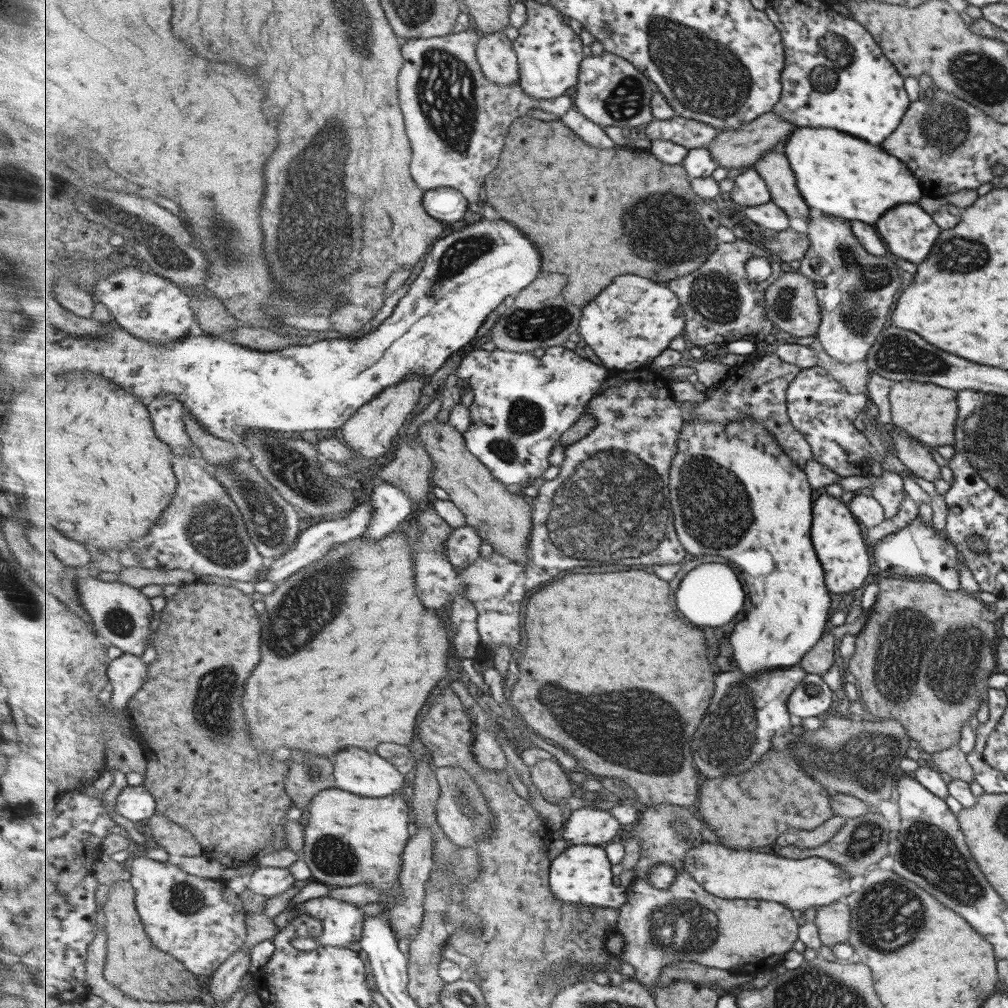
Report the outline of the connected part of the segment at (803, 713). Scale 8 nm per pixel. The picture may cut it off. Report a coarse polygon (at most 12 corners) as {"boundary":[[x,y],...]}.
{"boundary":[[807,674],[790,697],[796,720],[821,717],[836,701],[822,676]]}

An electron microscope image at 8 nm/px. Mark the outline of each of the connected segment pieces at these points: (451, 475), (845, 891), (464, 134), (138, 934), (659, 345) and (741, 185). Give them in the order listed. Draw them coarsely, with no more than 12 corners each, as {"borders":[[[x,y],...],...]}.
{"borders":[[[435,419],[434,483],[505,560],[527,564],[532,503]],[[706,841],[688,870],[728,900],[798,914],[845,900],[846,870],[816,856]],[[474,30],[409,39],[416,180],[485,199],[511,126],[574,96],[492,83]],[[131,880],[104,904],[106,978],[140,1002],[196,1001],[200,978],[148,935]],[[628,274],[586,306],[580,334],[632,371],[684,334],[674,290]],[[757,168],[738,175],[731,198],[741,205],[774,201]]]}

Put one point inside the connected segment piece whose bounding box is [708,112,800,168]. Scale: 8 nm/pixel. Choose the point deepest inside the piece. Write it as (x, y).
(734, 148)

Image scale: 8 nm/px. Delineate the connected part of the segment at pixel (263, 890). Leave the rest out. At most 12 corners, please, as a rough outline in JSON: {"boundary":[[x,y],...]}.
{"boundary":[[262,866],[248,888],[273,897],[288,892],[296,878],[289,868]]}

